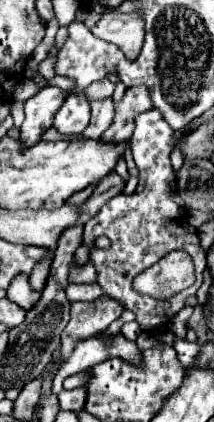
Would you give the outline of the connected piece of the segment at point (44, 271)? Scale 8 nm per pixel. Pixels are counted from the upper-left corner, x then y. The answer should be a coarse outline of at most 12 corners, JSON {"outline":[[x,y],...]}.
{"outline":[[52,252],[36,262],[28,282],[34,292],[44,290],[52,266]]}

